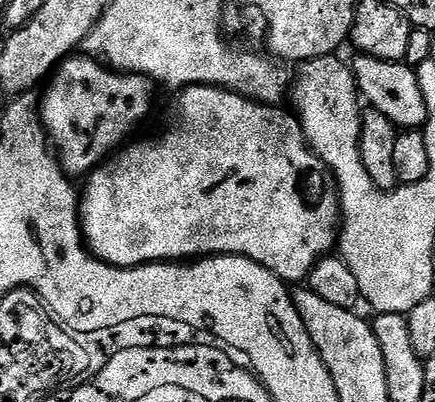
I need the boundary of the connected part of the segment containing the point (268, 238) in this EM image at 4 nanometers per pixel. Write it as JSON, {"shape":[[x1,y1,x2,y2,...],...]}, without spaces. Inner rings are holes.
{"shape":[[209,83,182,88,178,95,179,124,172,131,165,132,160,139,143,139,140,143,132,142,124,146,118,154,108,158,105,165,96,167,86,176,87,188,82,188,81,191,81,226,83,238,91,254,112,267,142,267,144,263,194,261,213,255,243,255,247,259,257,261,257,265,269,269,288,285,299,283,302,279,304,282,317,265,317,261,336,250,341,230,341,212,335,177,307,146,307,141,303,138,303,126,299,124,298,118,290,110,282,111,282,106,256,103,254,99,247,99,236,91]]}

